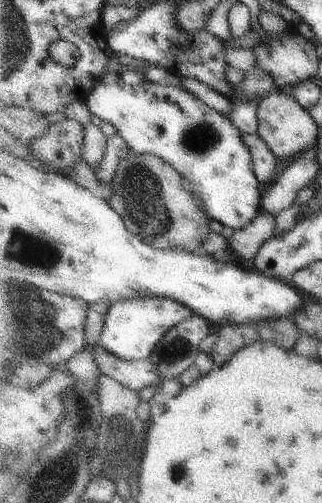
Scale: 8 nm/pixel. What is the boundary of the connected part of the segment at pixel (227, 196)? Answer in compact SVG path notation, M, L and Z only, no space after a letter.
M147 79L136 85L126 84L123 80L111 85L100 82L91 94L88 106L94 115L109 120L138 154L160 155L174 165L178 173L188 179L188 186L202 198L208 212L224 226L232 227L236 232L244 231L260 217L264 210L264 185L256 175L251 146L244 141L243 132L229 116L212 109L188 89L166 87Z

